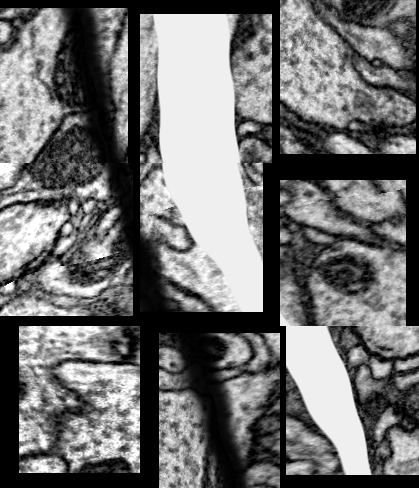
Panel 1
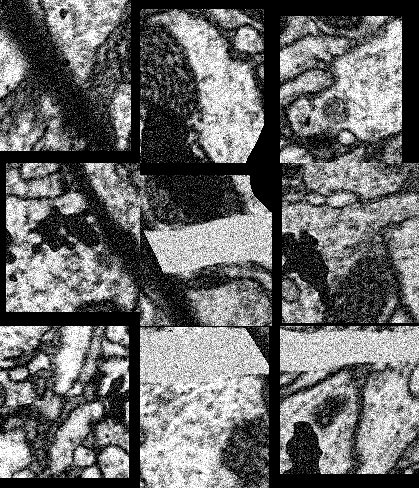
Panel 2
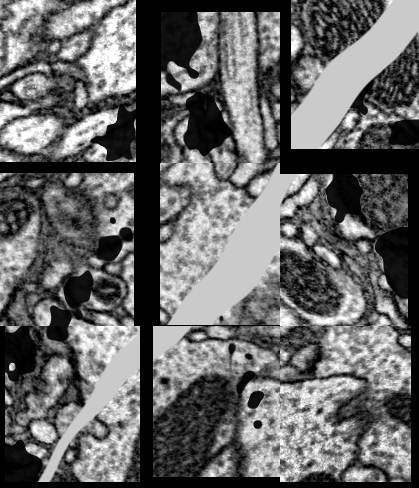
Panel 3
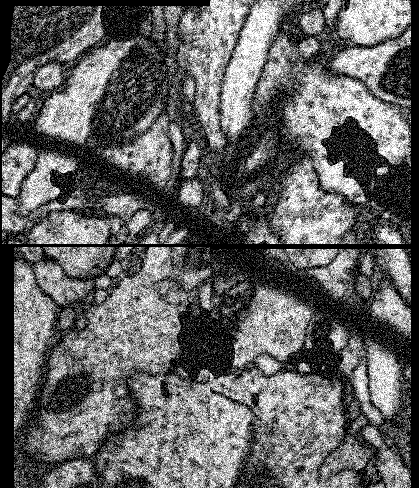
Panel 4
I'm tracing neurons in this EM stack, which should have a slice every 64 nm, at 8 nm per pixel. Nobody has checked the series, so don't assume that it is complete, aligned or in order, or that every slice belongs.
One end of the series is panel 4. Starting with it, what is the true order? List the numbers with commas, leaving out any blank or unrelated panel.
4, 2, 1, 3

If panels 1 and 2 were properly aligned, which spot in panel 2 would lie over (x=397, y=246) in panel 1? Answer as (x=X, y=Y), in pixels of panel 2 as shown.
(x=288, y=386)

